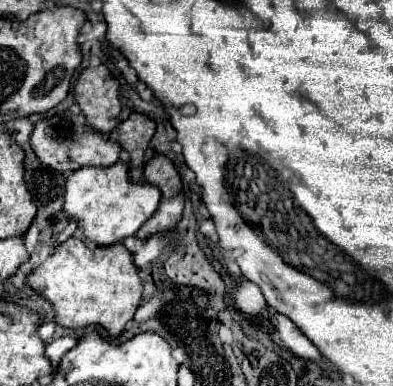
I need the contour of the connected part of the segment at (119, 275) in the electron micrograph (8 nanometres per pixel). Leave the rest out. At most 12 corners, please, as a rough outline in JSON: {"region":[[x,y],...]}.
{"region":[[78,237],[26,277],[62,327],[112,337],[144,291],[122,243]]}

